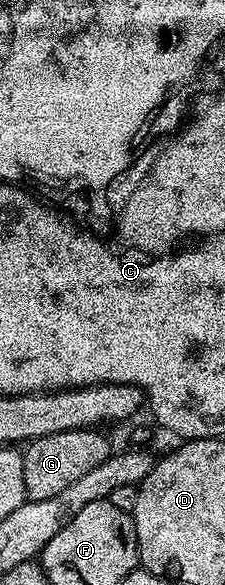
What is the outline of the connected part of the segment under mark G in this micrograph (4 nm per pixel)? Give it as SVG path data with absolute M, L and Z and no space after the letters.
M94 428L70 429L64 433L38 437L22 450L27 500L44 501L53 499L53 495L61 495L69 483L77 483L81 475L86 475L88 471L93 471L93 467L105 463L112 452L113 446Z

